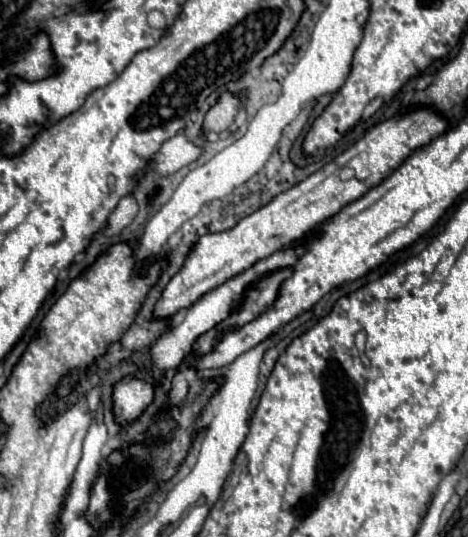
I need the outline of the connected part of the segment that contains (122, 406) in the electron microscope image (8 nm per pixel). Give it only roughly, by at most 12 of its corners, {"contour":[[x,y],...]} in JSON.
{"contour":[[128,377],[114,387],[118,423],[134,421],[154,399],[150,381]]}

